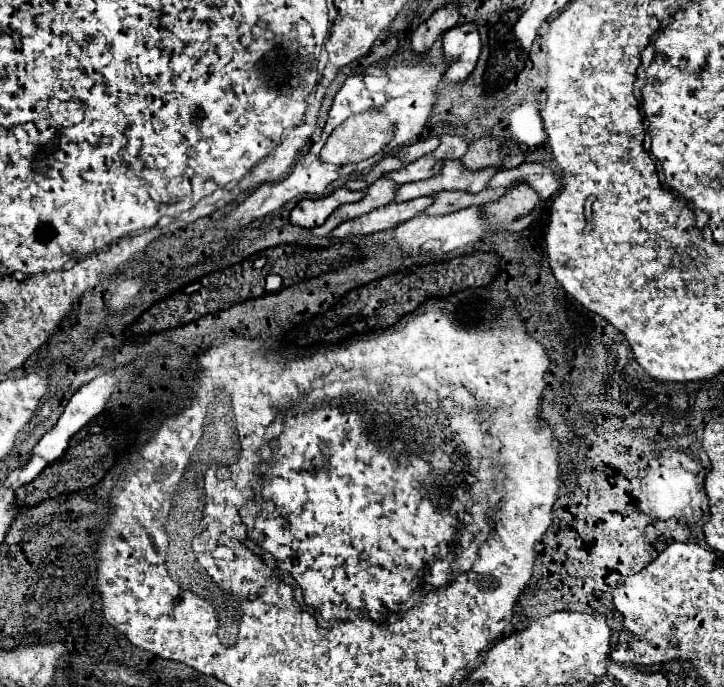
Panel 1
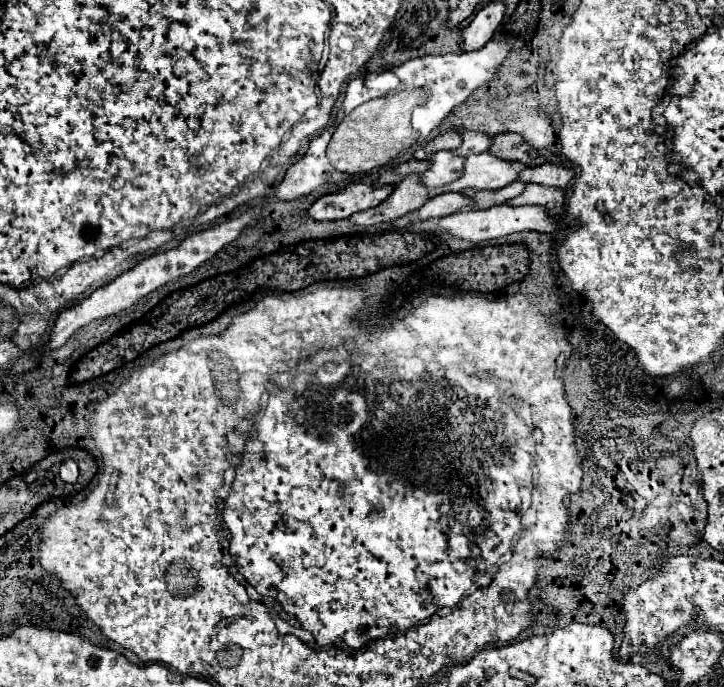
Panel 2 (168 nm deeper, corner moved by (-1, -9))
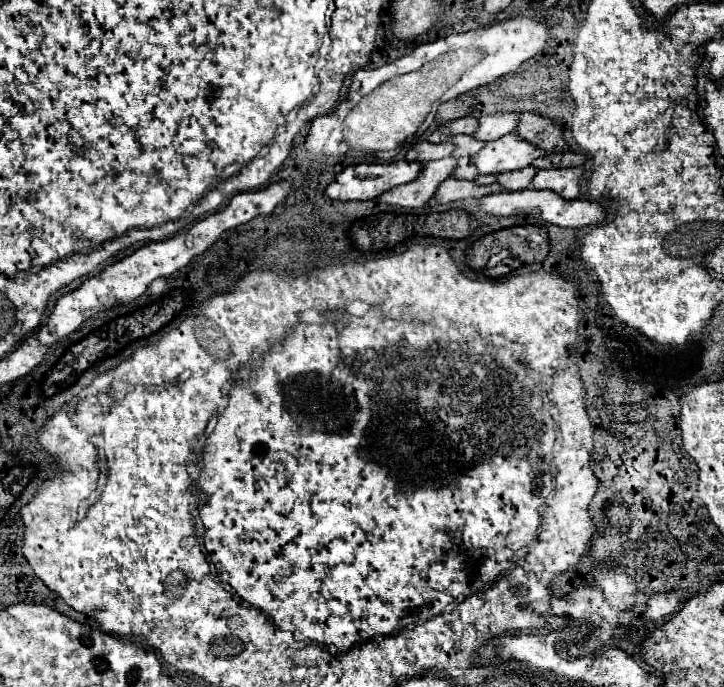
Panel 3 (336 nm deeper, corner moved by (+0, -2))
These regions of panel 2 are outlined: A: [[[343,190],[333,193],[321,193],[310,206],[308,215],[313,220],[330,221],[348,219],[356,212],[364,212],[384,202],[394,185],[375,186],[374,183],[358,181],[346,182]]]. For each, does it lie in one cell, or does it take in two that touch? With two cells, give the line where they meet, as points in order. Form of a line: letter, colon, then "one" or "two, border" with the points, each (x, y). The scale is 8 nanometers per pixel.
A: one

